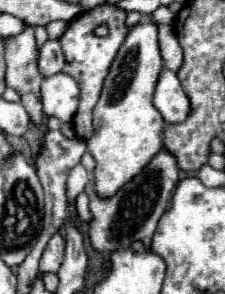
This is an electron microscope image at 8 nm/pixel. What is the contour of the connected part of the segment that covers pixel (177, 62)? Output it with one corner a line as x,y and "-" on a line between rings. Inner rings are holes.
159,25
159,45
165,69
177,73
183,65
183,55
181,55
181,45
177,43
177,35
173,35
173,27

